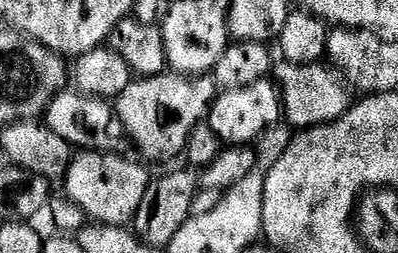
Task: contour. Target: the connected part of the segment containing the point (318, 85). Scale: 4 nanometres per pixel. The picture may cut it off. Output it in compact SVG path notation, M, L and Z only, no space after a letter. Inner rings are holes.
M279 63L274 66L273 77L283 98L283 117L285 121L288 121L286 124L288 126L296 125L296 130L302 131L313 129L317 125L329 125L339 117L346 115L347 110L353 104L352 90L349 88L348 82L334 68L328 67L326 64L289 65Z

